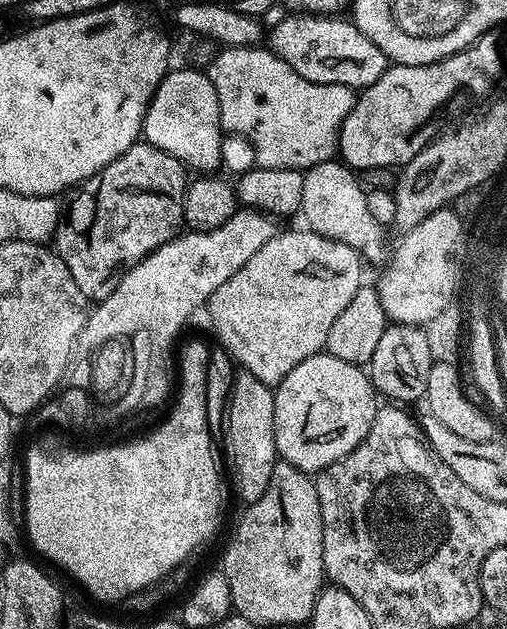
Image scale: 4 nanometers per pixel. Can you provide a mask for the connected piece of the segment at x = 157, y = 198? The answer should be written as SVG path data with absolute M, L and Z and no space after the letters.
M138 143L119 155L119 159L103 167L103 171L81 182L75 191L64 198L55 234L55 252L63 259L63 263L67 263L67 271L71 271L75 287L83 291L86 299L93 303L107 299L107 295L119 287L119 279L123 279L131 267L163 247L163 243L178 236L183 225L183 203L187 188L185 173L186 166L179 159L151 144Z

